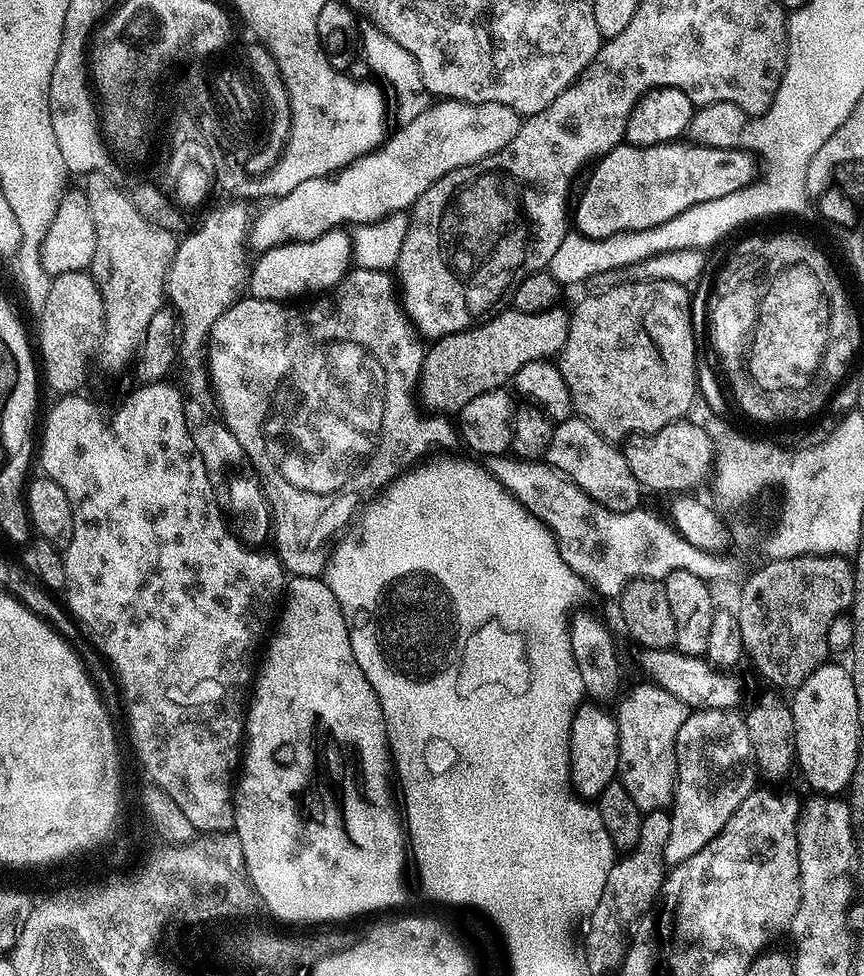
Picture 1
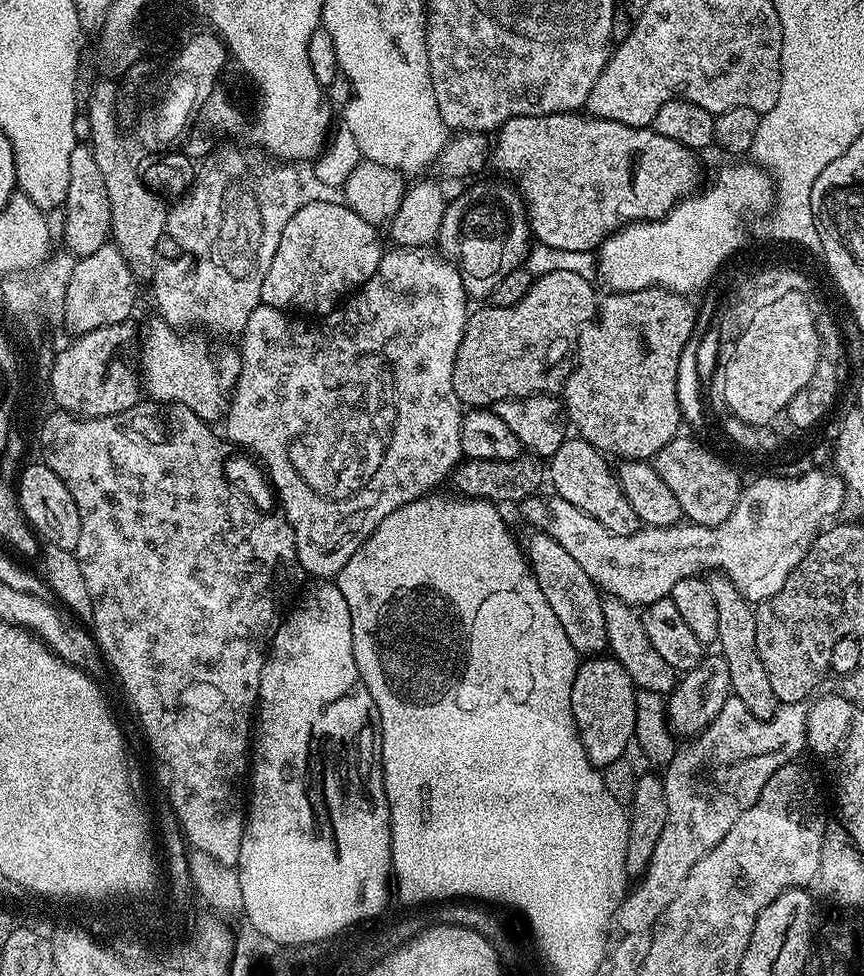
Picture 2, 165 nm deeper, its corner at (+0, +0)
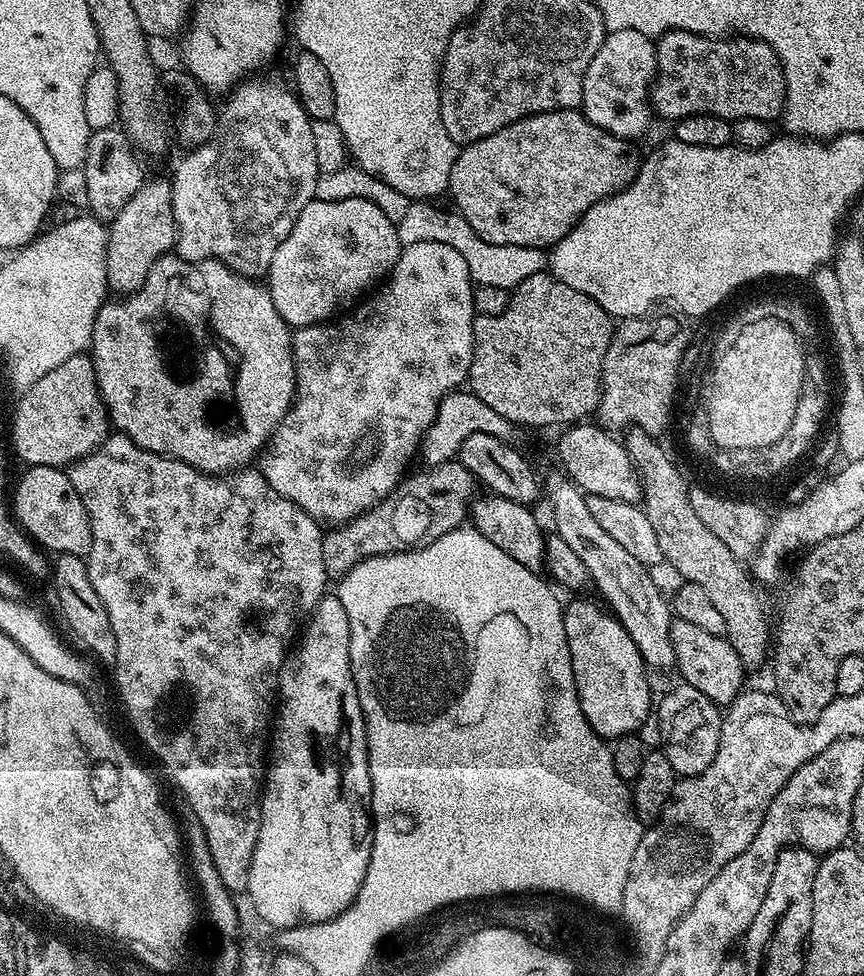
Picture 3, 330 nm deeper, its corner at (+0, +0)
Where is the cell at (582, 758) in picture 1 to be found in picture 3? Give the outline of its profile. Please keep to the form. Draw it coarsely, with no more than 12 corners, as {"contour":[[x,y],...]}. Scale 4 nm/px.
{"contour":[[603,603],[563,605],[574,686],[605,741],[654,708],[634,638]]}

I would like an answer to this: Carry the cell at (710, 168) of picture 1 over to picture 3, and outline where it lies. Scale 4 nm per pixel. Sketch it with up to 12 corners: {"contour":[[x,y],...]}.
{"contour":[[564,108],[463,145],[482,240],[551,249],[634,182],[629,141]]}

